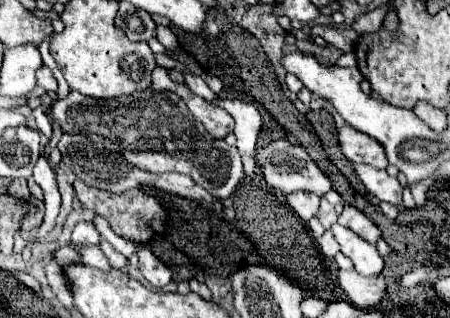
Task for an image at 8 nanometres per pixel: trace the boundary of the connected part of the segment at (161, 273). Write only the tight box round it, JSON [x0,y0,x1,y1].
[138,246,172,288]

